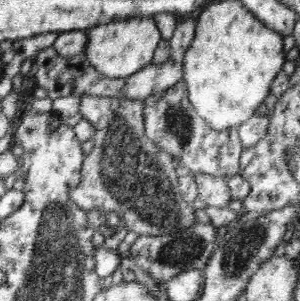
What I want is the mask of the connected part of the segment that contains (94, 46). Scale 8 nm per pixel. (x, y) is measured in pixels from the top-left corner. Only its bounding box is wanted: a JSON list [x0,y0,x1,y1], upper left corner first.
[84,17,161,79]

